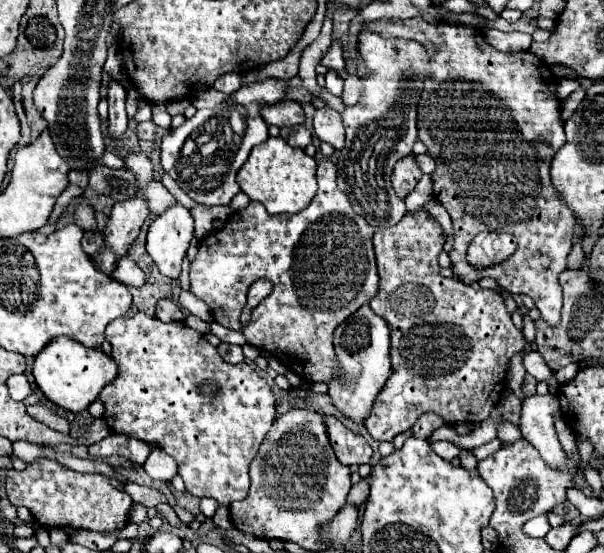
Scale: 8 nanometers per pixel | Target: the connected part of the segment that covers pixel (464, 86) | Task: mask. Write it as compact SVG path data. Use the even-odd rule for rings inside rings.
M419 16L411 20L363 22L361 32L363 30L375 32L383 38L417 40L431 56L435 72L437 68L451 70L451 74L443 80L425 80L417 104L417 128L421 132L421 142L427 146L427 154L437 164L435 172L431 174L433 194L445 206L453 222L453 250L449 252L453 276L465 284L473 284L483 278L493 278L507 292L529 296L539 308L541 318L547 320L547 324L559 324L563 300L559 274L567 268L571 234L575 230L575 218L557 196L549 174L555 152L565 144L563 122L559 118L561 102L557 98L559 78L531 50L503 54L487 42L483 30L463 24L449 24L445 20L429 24ZM483 230L511 232L519 240L519 248L517 254L511 256L511 260L499 264L499 268L475 272L475 268L467 264L465 252L471 240Z

